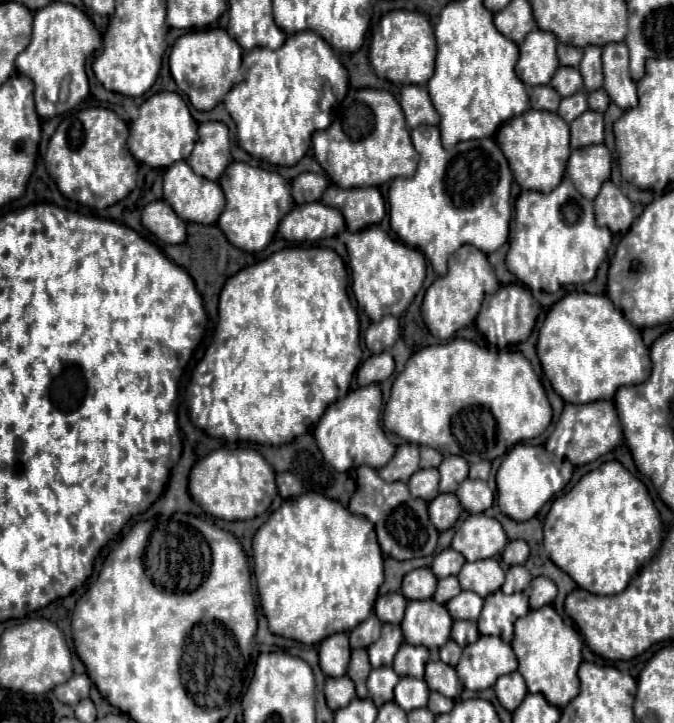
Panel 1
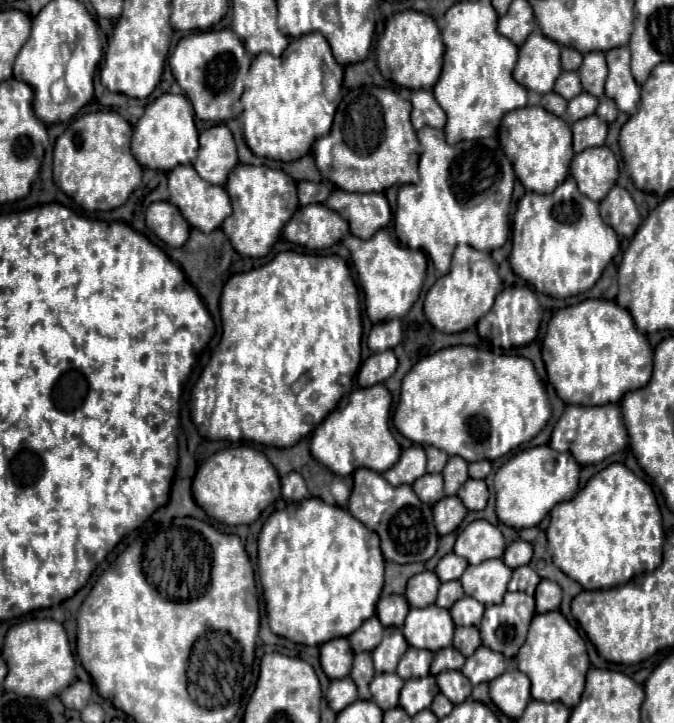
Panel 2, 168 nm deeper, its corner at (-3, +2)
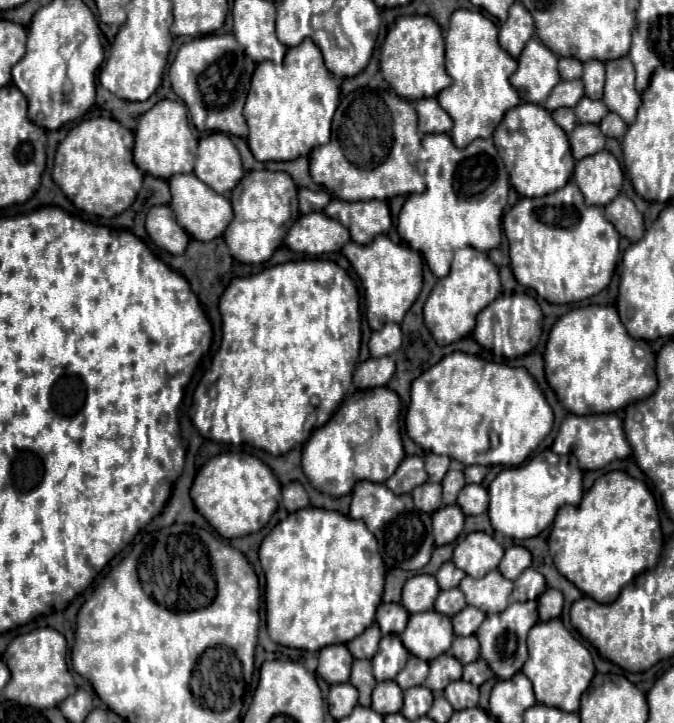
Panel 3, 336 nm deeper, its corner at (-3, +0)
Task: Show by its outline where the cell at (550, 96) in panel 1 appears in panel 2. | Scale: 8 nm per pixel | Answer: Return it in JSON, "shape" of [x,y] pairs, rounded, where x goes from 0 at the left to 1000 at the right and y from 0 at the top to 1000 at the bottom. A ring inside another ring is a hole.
{"shape":[[[816,127],[816,130],[807,130],[804,138],[801,138],[801,147],[813,149],[813,155],[825,158],[825,160],[837,160],[840,158],[840,147],[843,141],[834,136],[834,133],[825,133],[825,127]]]}

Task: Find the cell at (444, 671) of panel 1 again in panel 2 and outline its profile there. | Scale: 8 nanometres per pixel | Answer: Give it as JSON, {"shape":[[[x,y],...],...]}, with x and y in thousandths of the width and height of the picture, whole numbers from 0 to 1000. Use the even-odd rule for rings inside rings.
{"shape":[[[665,927],[665,929],[656,929],[653,935],[647,935],[647,941],[650,941],[650,949],[653,949],[653,957],[665,968],[671,968],[671,974],[685,974],[697,965],[700,946],[685,929]]]}

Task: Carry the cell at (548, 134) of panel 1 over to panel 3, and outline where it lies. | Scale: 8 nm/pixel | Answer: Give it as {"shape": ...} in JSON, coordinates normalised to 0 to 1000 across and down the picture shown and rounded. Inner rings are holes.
{"shape":[[[774,141],[766,149],[754,152],[733,183],[733,199],[742,219],[748,219],[757,252],[772,271],[798,274],[819,268],[831,263],[831,257],[837,257],[849,243],[852,219],[846,210],[843,188],[837,185],[837,180],[831,180],[831,174],[825,174],[819,158],[801,144]]]}

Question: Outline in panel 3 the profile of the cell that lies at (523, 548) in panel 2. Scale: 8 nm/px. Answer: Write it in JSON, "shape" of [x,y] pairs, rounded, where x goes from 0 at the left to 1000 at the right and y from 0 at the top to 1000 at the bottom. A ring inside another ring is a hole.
{"shape":[[[757,755],[748,763],[748,772],[745,772],[739,788],[745,791],[748,799],[766,802],[772,797],[772,791],[777,791],[786,783],[786,777],[789,777],[789,769],[777,755]]]}

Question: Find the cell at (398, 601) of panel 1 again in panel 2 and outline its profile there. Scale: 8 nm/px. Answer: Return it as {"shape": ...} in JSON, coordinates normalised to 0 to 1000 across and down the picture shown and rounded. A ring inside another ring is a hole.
{"shape":[[[573,824],[573,827],[564,827],[558,835],[558,852],[570,866],[596,869],[605,844],[608,838],[599,824]]]}

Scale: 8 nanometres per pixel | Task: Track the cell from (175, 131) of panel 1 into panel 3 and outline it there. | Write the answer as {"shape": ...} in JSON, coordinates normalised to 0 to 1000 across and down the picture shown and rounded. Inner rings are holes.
{"shape":[[[237,138],[228,149],[223,149],[217,158],[208,160],[205,177],[199,183],[202,199],[199,199],[199,224],[202,230],[226,243],[234,246],[252,246],[255,241],[279,241],[288,232],[288,185],[279,174],[276,149],[267,141],[255,138]]]}

